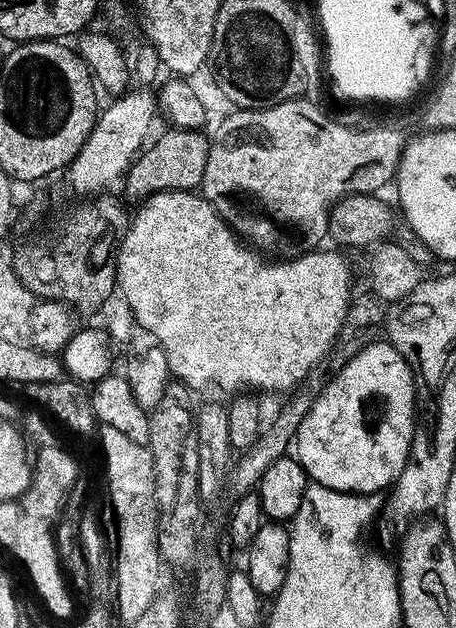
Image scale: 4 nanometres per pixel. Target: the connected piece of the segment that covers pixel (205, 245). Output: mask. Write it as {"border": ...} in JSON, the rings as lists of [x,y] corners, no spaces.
{"border":[[[166,190],[163,193],[155,193],[142,202],[143,205],[131,217],[131,226],[127,234],[122,234],[117,245],[117,252],[113,257],[113,277],[117,284],[125,291],[129,299],[129,307],[132,308],[134,324],[152,333],[158,346],[163,349],[168,357],[170,372],[178,378],[184,386],[189,385],[216,385],[223,393],[239,395],[244,391],[255,391],[251,389],[287,389],[294,390],[298,387],[305,375],[317,367],[334,347],[335,340],[339,337],[342,325],[346,322],[347,309],[353,302],[351,295],[351,269],[347,261],[339,253],[323,253],[324,251],[308,251],[290,259],[279,259],[283,261],[266,261],[259,252],[250,244],[244,243],[237,236],[234,228],[219,212],[213,208],[205,198],[198,192],[185,190]]]}

